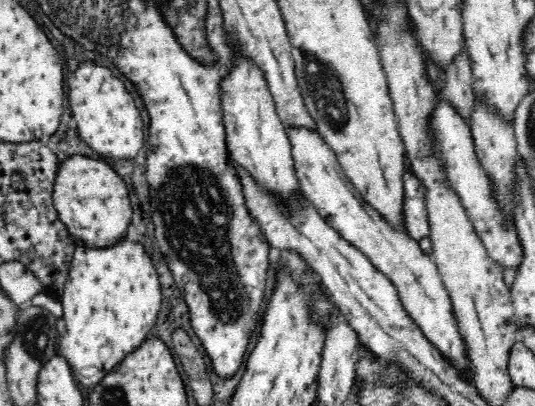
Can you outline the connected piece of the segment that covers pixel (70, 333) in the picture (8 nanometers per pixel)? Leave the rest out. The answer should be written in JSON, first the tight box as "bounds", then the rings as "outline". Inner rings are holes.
{"bounds":[57,236,160,385],"outline":[[[124,236],[105,247],[75,240],[69,271],[59,298],[63,306],[64,334],[57,352],[72,367],[79,384],[95,385],[132,349],[154,332],[160,310],[160,282],[142,241]]]}

